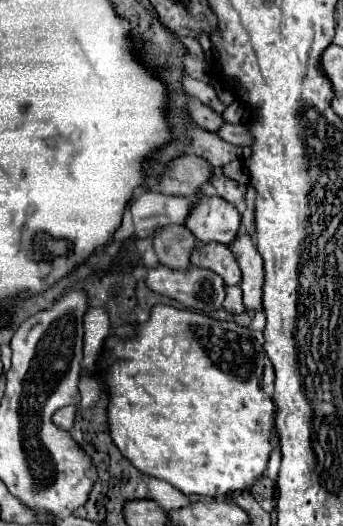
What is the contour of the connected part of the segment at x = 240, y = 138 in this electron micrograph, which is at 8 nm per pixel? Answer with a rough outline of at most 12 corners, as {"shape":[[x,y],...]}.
{"shape":[[224,125],[218,137],[232,145],[250,145],[244,125]]}

